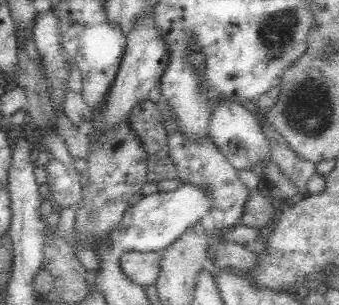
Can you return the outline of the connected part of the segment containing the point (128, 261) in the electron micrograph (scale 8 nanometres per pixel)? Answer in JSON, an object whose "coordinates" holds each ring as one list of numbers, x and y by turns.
{"coordinates":[[125,252,119,253,119,265,123,273,135,284,147,287,156,284,161,270,162,252]]}

